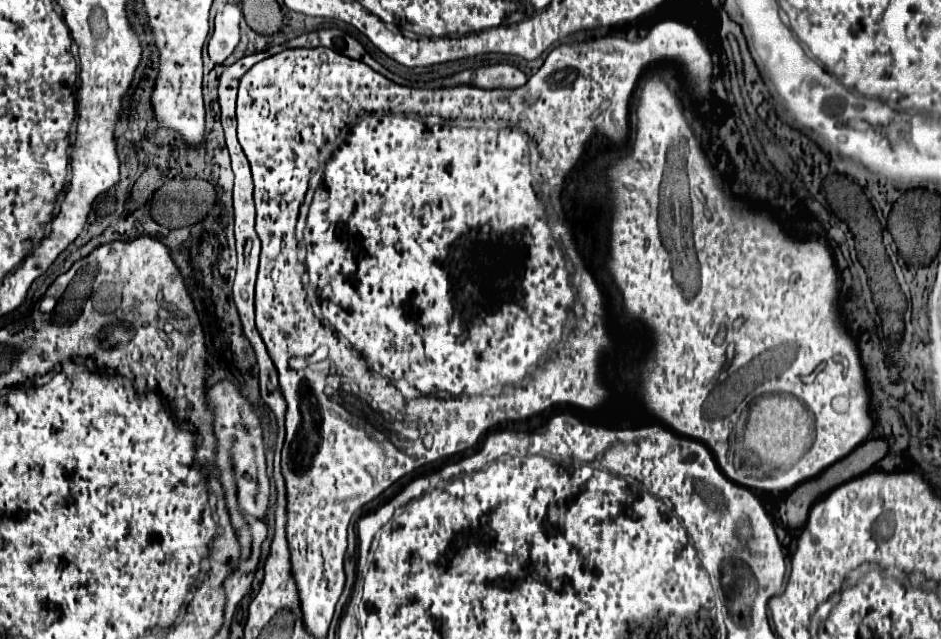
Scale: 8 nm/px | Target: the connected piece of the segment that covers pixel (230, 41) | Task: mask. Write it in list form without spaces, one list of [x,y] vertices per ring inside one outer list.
[[[237,3],[225,5],[225,9],[215,15],[215,29],[209,39],[209,57],[213,63],[223,63],[237,47],[241,17],[243,13]]]

